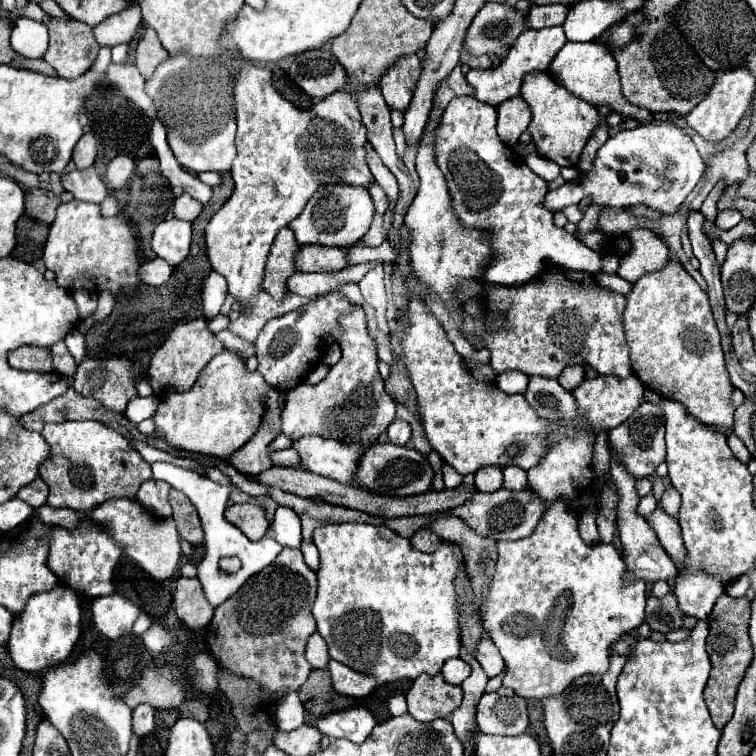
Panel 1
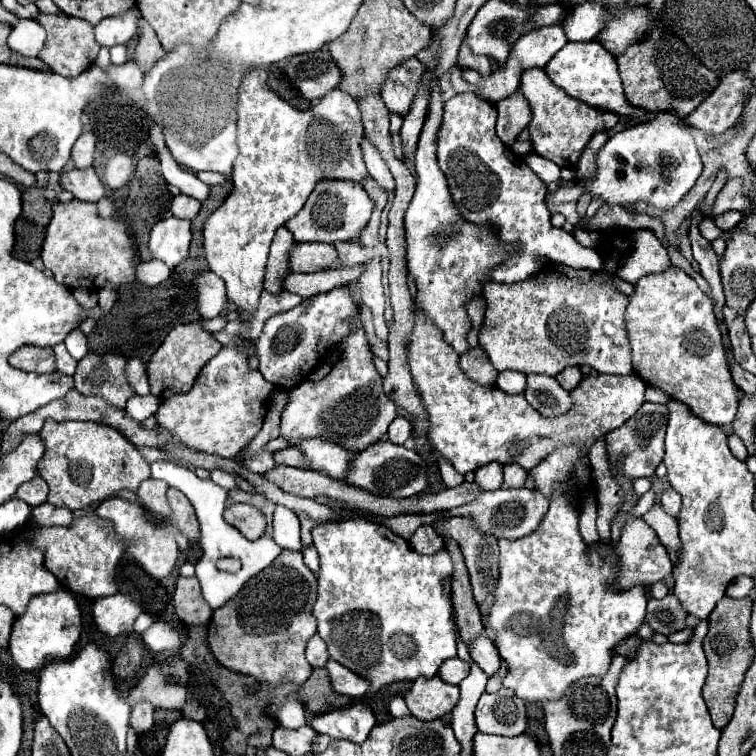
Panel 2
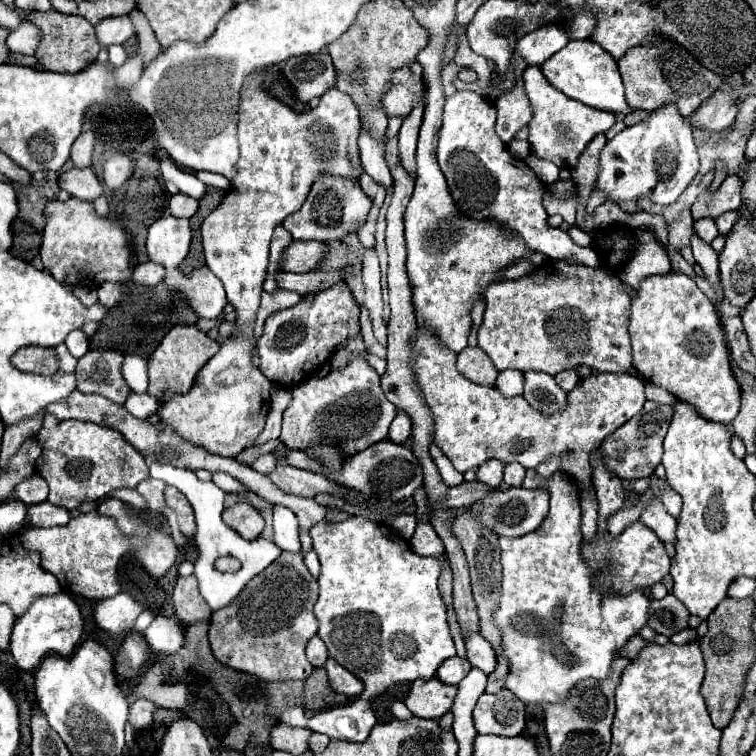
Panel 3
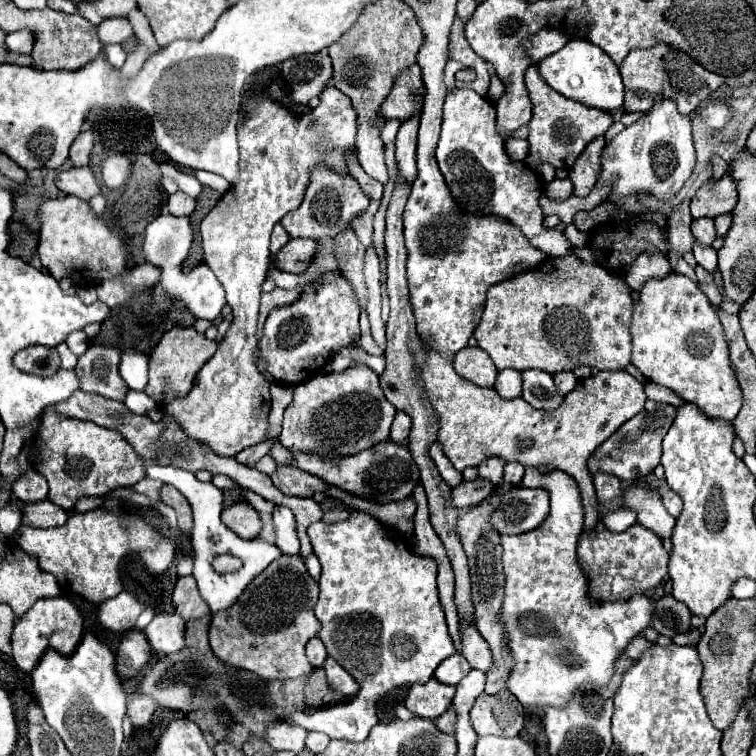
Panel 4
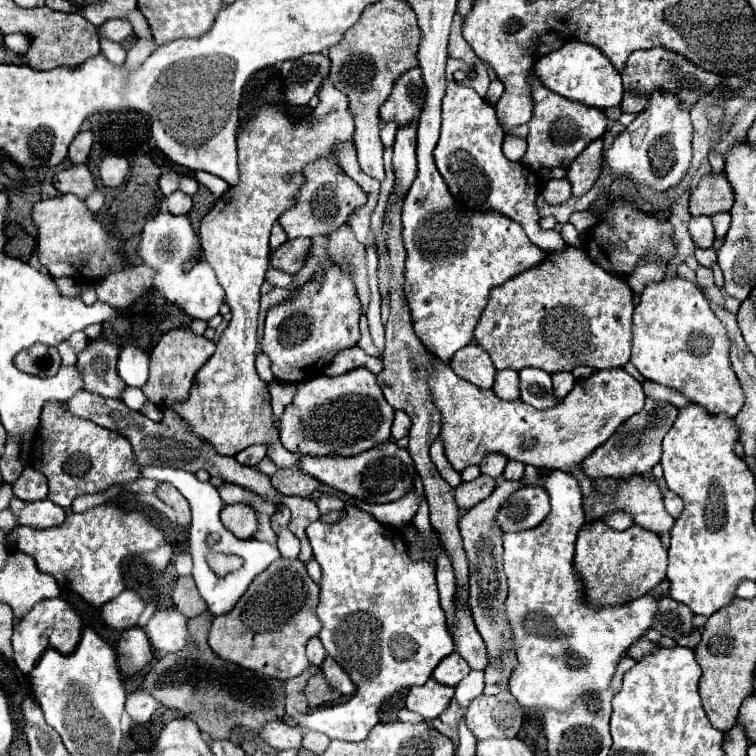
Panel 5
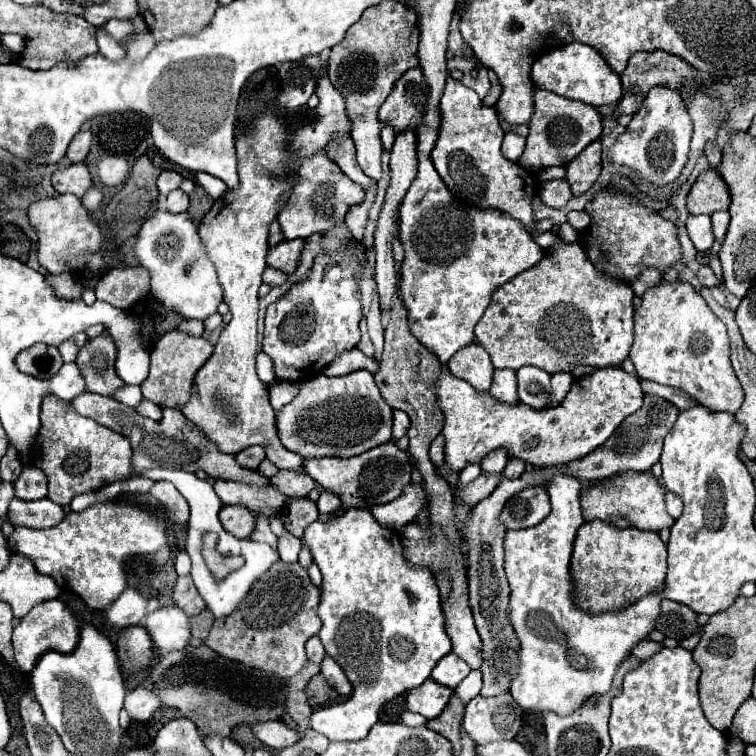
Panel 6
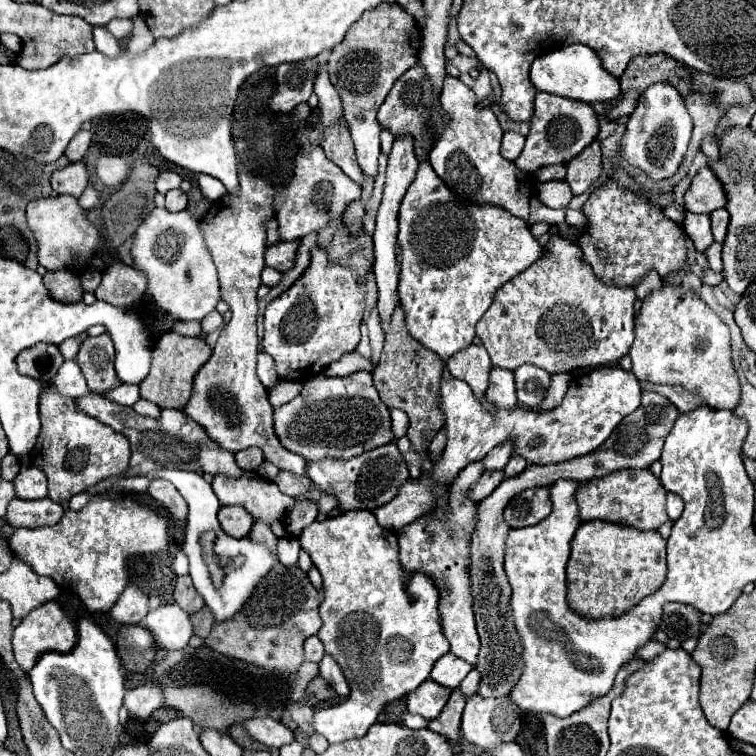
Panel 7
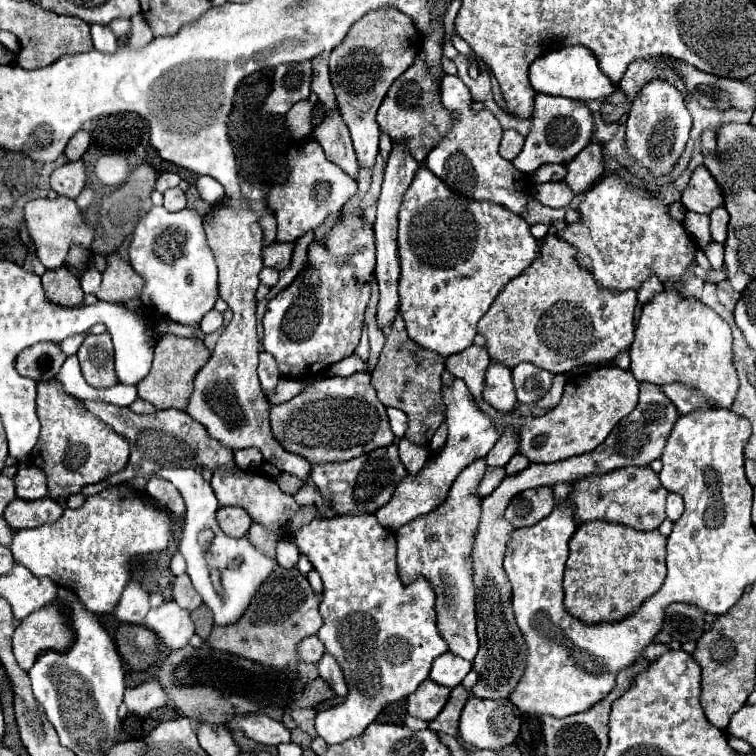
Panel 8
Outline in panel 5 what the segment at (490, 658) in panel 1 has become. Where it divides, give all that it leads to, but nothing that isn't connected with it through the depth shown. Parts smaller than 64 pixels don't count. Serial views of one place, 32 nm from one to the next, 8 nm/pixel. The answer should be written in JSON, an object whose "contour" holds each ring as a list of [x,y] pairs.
{"contour":[[[456,608],[454,642],[456,642],[456,652],[470,664],[470,668],[484,670],[488,666],[486,644],[474,626],[472,614],[460,612],[460,608]]]}

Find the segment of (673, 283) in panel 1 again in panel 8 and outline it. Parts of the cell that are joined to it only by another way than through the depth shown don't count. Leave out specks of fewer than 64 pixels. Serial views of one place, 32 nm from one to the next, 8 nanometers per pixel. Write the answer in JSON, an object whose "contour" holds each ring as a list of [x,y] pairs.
{"contour":[[[664,288],[642,306],[636,338],[630,346],[630,372],[638,382],[672,384],[680,382],[700,390],[712,406],[732,408],[738,392],[738,376],[732,364],[732,334],[728,324],[704,302]]]}

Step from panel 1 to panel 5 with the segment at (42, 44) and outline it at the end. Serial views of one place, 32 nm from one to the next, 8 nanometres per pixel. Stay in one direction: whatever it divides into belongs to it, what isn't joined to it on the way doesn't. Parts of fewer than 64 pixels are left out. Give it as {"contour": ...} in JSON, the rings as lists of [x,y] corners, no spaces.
{"contour":[[[18,32],[18,34],[6,34],[4,36],[4,44],[12,52],[16,52],[16,54],[24,54],[30,48],[30,38],[26,34],[22,34],[22,32]]]}

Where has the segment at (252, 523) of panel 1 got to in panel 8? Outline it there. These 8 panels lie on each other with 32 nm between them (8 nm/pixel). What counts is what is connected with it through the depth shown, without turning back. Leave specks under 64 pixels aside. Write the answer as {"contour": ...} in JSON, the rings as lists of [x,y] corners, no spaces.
{"contour":[[[238,506],[220,508],[216,512],[216,518],[218,518],[222,532],[232,536],[232,538],[246,536],[246,532],[250,530],[250,524],[252,524],[252,518],[248,516],[248,512],[244,508],[238,508]]]}

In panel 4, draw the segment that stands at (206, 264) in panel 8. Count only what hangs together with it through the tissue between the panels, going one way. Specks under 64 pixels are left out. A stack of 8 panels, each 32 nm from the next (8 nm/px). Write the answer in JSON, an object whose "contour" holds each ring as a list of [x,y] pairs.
{"contour":[[[162,214],[154,222],[146,226],[146,240],[144,240],[144,256],[148,262],[162,268],[162,276],[158,284],[172,296],[186,304],[186,308],[196,316],[197,319],[213,320],[220,316],[220,310],[224,306],[224,288],[214,276],[214,272],[208,266],[196,266],[190,272],[182,270],[182,262],[186,260],[190,246],[192,246],[192,226],[190,220],[172,214]]]}

